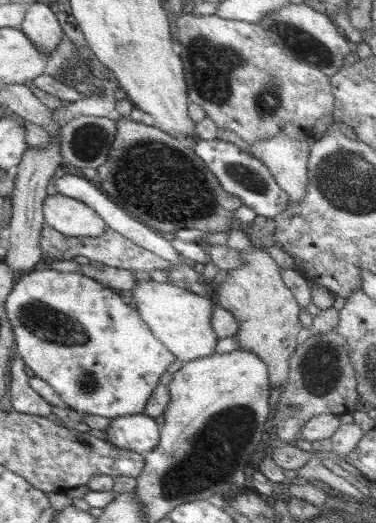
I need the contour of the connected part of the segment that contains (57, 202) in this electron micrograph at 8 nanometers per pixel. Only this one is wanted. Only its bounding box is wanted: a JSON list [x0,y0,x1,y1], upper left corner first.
[42,194,108,238]

